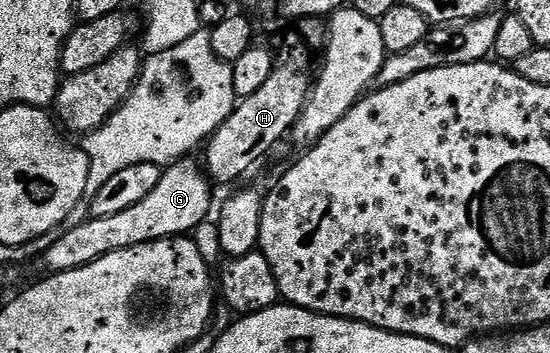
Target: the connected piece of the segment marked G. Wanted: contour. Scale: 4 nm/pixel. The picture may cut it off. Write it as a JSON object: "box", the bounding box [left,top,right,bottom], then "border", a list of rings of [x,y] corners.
{"box":[45,158,213,274],"border":[[[182,158],[168,165],[151,194],[147,194],[147,198],[143,198],[141,202],[135,202],[135,206],[123,210],[123,214],[111,214],[111,218],[102,220],[85,218],[82,224],[75,225],[70,232],[62,231],[56,237],[58,240],[45,252],[48,271],[56,274],[75,270],[98,260],[100,256],[118,252],[121,248],[139,246],[152,240],[181,238],[192,233],[210,215],[209,203],[213,196],[209,193],[211,181],[202,165],[189,159],[193,158]]]}

